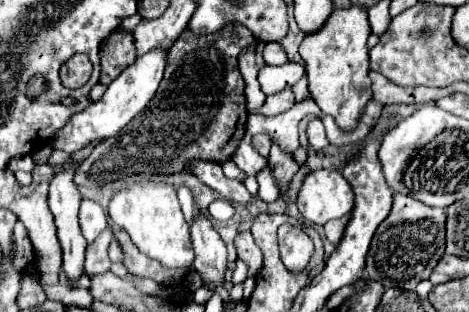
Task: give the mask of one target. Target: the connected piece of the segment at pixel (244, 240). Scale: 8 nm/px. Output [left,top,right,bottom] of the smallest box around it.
[234,231,262,277]

